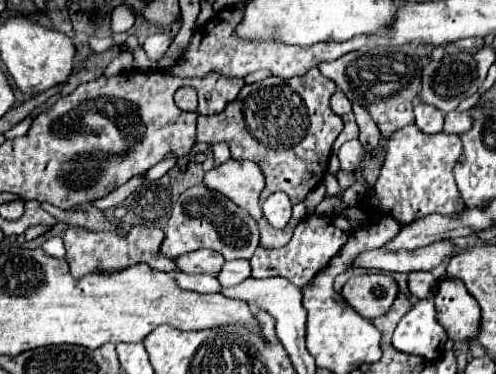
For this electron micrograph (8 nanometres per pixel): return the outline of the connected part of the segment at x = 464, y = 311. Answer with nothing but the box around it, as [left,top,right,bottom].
[434,278,480,342]

